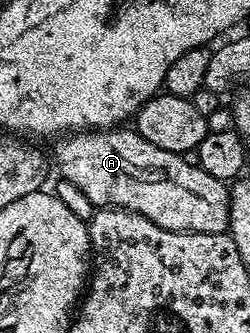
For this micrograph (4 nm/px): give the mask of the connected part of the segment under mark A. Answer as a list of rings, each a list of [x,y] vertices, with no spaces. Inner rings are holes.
[[[104,129],[101,131],[76,131],[68,134],[66,137],[60,138],[59,143],[55,147],[55,163],[59,166],[58,174],[62,178],[68,179],[77,185],[87,196],[89,201],[94,204],[96,208],[102,209],[105,207],[120,207],[126,211],[133,213],[141,213],[141,217],[149,217],[149,221],[153,221],[157,225],[161,225],[161,229],[169,229],[170,231],[192,231],[193,233],[213,233],[214,235],[221,235],[227,231],[229,225],[229,197],[231,192],[228,184],[224,180],[217,177],[209,177],[209,173],[205,173],[194,162],[191,163],[190,158],[183,155],[174,155],[171,151],[165,149],[157,149],[157,145],[153,145],[149,141],[145,141],[145,137],[141,137],[139,132],[134,129]]]

